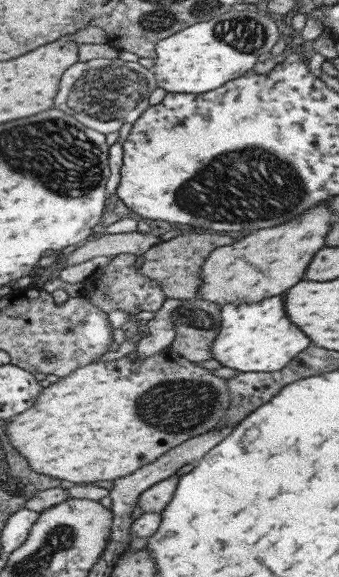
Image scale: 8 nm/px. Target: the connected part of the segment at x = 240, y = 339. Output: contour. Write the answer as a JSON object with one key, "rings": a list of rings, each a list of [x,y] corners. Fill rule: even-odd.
{"rings":[[[280,294],[266,297],[256,303],[227,303],[219,309],[220,325],[217,334],[209,343],[209,352],[214,361],[218,361],[222,367],[234,369],[239,372],[273,372],[282,369],[297,353],[310,345],[308,337],[302,337],[302,333],[286,319],[282,309]]]}

